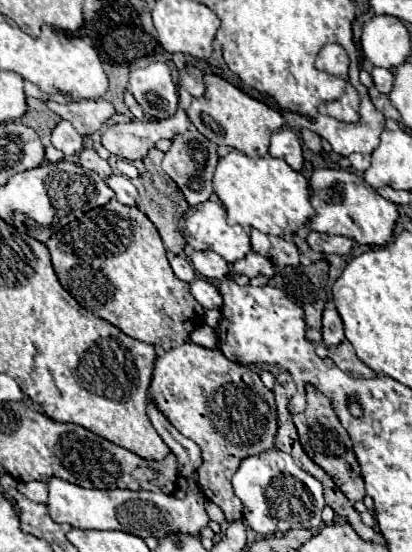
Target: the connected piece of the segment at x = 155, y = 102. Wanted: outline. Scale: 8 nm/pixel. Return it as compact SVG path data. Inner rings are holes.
M150 62L130 72L128 90L148 118L170 118L178 106L178 90L164 62Z

